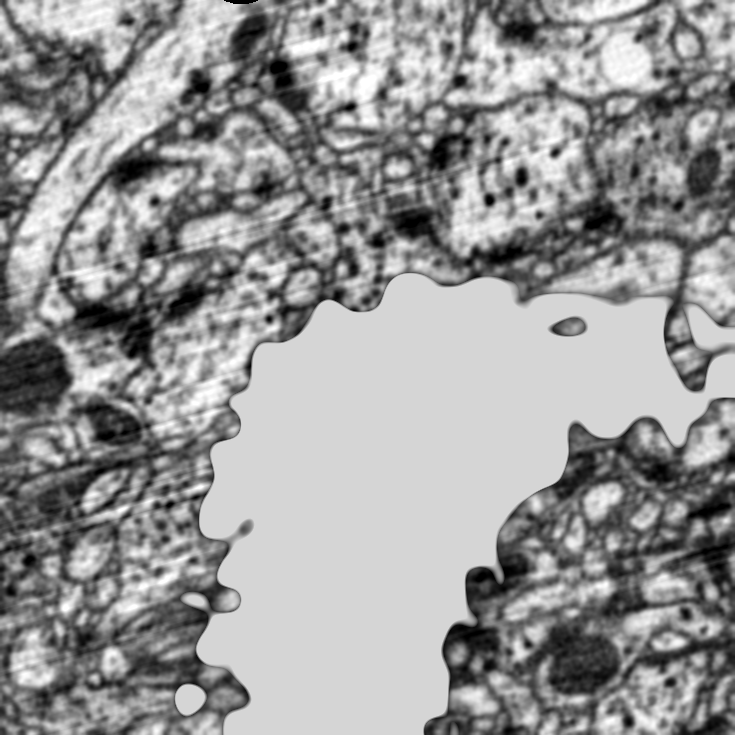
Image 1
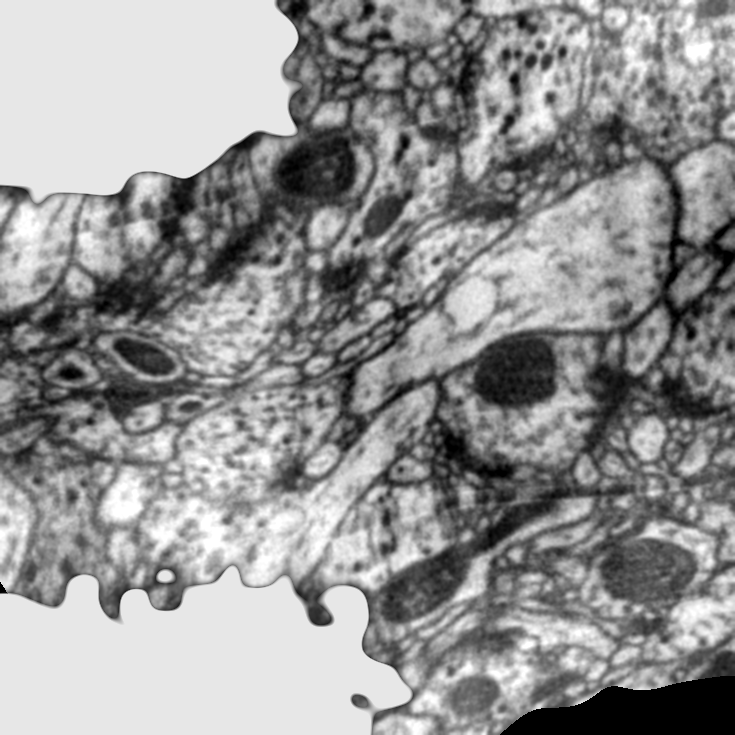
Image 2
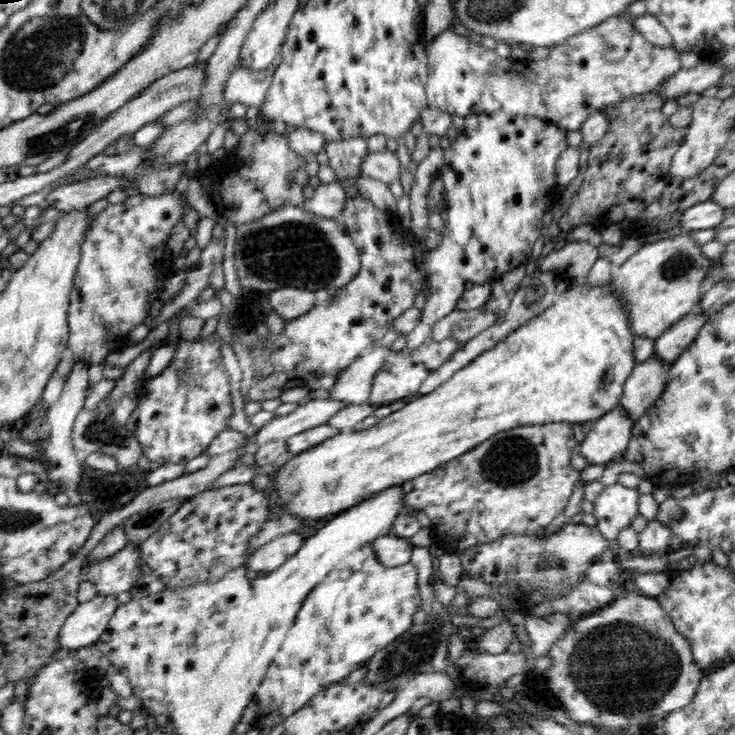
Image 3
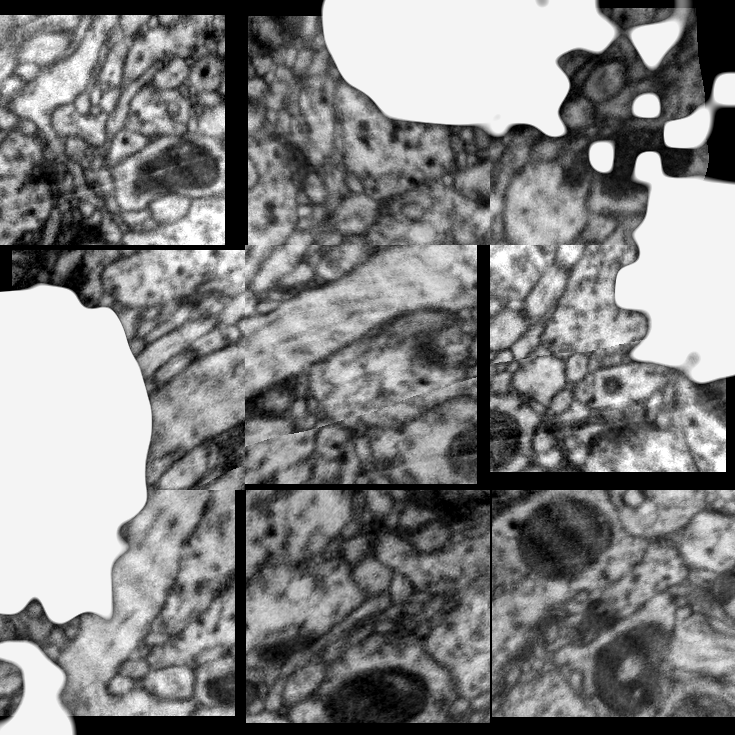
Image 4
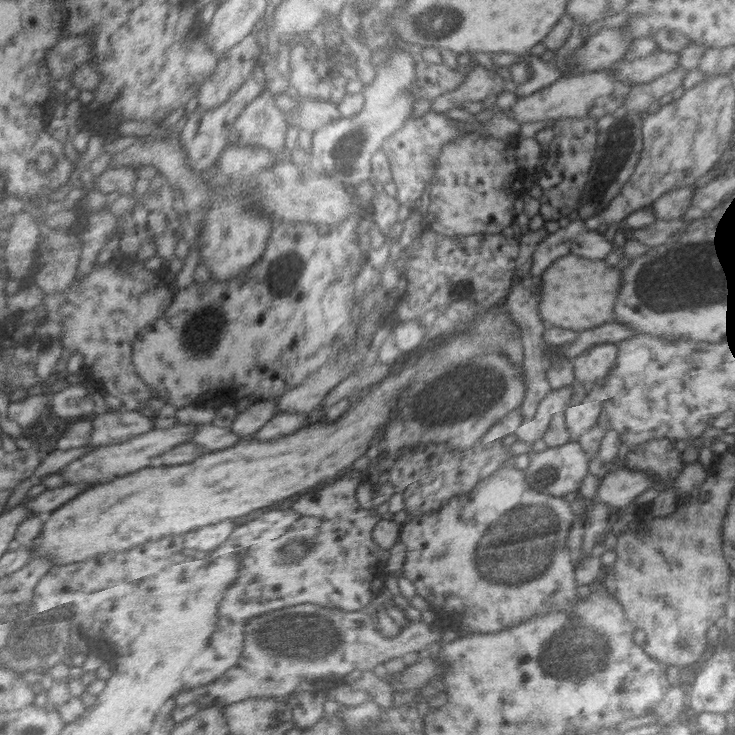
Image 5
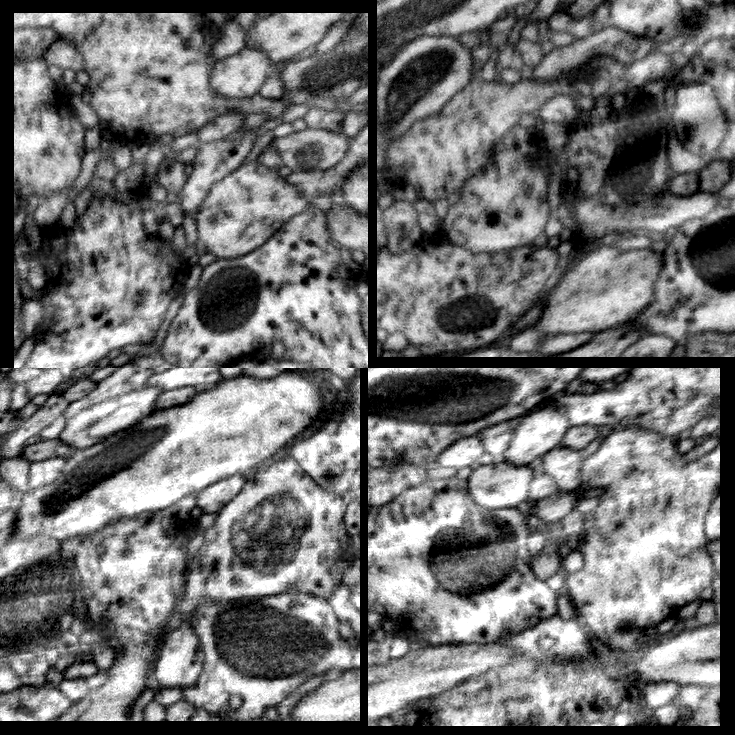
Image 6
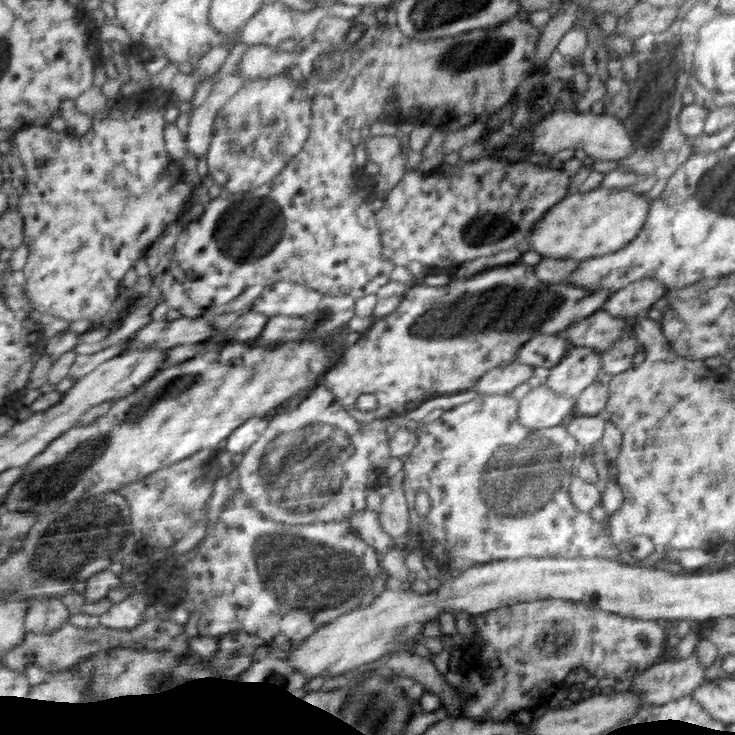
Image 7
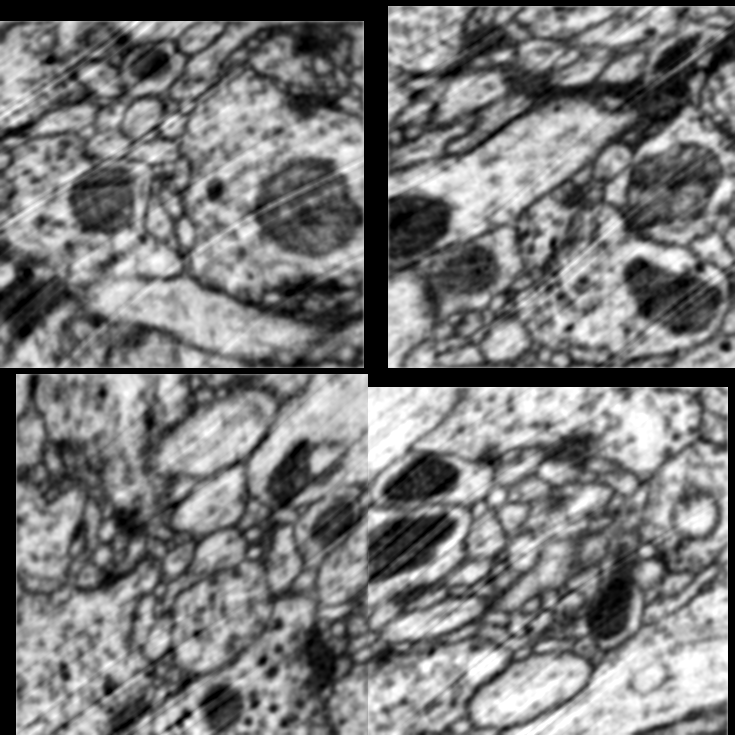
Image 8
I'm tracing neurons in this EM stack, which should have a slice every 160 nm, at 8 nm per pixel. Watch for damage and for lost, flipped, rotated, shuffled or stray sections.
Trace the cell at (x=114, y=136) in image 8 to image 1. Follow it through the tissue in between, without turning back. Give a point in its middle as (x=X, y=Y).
(x=600, y=497)

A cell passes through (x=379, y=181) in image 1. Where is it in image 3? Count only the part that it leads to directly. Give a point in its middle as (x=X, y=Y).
(x=344, y=157)

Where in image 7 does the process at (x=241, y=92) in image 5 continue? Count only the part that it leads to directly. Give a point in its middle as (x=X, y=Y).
(x=202, y=123)

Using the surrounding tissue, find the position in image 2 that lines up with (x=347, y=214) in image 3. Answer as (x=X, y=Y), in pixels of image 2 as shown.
(x=368, y=118)

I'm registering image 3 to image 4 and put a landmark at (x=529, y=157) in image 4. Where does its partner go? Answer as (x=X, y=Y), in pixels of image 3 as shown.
(x=628, y=251)

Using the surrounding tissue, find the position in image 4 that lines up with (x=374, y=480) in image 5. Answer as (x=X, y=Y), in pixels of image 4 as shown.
(x=327, y=374)

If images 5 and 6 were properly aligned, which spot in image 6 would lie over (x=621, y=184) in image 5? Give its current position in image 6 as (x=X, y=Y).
(x=662, y=153)

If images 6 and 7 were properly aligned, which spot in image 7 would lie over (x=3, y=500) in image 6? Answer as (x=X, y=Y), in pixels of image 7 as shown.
(x=43, y=444)

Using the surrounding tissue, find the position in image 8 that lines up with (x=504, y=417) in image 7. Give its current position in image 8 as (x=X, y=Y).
(x=93, y=143)

